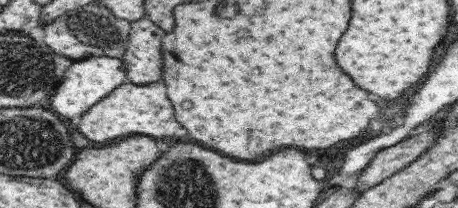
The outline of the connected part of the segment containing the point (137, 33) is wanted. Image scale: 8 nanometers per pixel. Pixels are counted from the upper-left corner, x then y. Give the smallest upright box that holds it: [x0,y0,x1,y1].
[121,17,166,85]

